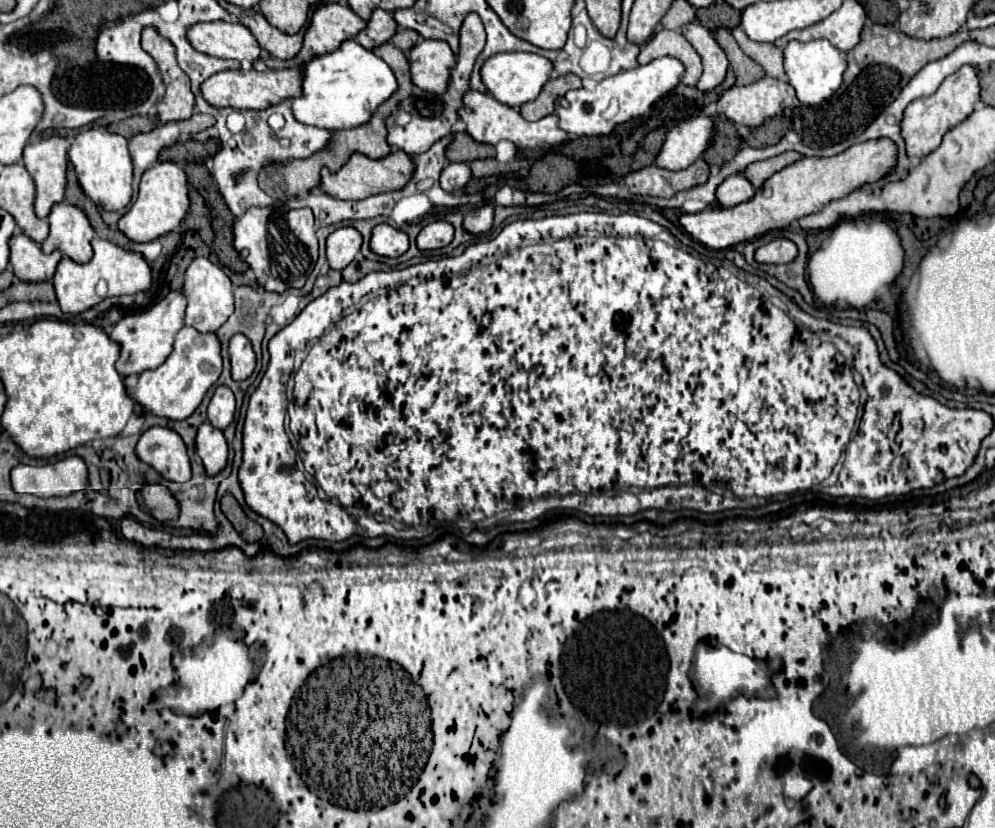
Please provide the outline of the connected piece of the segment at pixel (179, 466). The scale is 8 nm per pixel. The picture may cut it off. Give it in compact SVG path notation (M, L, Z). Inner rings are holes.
M151 427L147 429L137 443L137 457L151 465L163 479L167 481L175 481L175 483L183 483L191 479L191 465L189 465L189 457L187 457L187 447L183 443L183 439L165 427Z

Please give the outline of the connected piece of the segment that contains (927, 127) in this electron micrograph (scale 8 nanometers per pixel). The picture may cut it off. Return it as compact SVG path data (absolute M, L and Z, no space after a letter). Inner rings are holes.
M963 65L959 71L951 73L933 95L911 101L905 109L901 123L901 133L907 143L907 155L911 159L919 159L935 151L935 147L939 147L941 143L941 137L947 131L951 131L951 127L963 123L967 115L971 115L977 101L979 101L979 75L977 69L971 65Z

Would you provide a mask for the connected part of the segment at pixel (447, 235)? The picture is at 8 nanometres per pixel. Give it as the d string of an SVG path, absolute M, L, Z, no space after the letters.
M437 221L437 223L431 223L421 229L421 233L417 235L417 249L421 249L421 251L441 249L441 247L449 245L451 239L453 239L453 227L445 221Z

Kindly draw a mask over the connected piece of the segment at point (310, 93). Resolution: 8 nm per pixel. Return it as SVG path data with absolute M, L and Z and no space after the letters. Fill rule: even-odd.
M355 39L345 41L337 51L311 59L303 69L303 95L291 99L297 121L331 131L365 125L375 109L397 91L397 79L383 59L361 47Z

